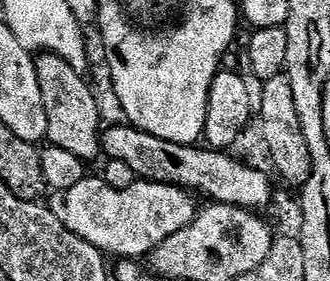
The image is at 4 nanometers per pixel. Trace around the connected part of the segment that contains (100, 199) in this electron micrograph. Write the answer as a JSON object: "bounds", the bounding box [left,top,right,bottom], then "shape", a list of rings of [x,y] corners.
{"bounds":[47,177,199,261],"shape":[[[86,177],[72,189],[52,192],[48,196],[47,206],[50,211],[71,229],[83,241],[95,245],[106,256],[121,255],[122,260],[137,261],[145,255],[152,256],[153,251],[171,233],[179,233],[196,217],[199,203],[190,192],[182,187],[172,187],[166,183],[147,183],[138,181],[131,189],[120,191],[111,189],[104,178]]]}

